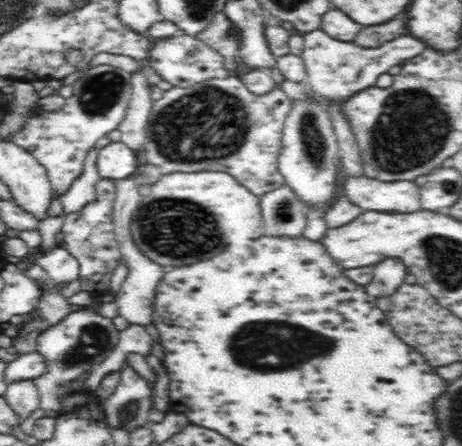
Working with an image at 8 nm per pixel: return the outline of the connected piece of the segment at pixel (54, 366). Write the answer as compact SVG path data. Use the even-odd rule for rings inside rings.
M92 310L70 312L60 323L38 332L35 351L44 356L47 369L32 381L39 394L39 408L46 413L46 417L55 418L63 407L63 401L59 398L62 386L100 365L110 355L111 349L116 347L118 340L119 331L112 320Z

